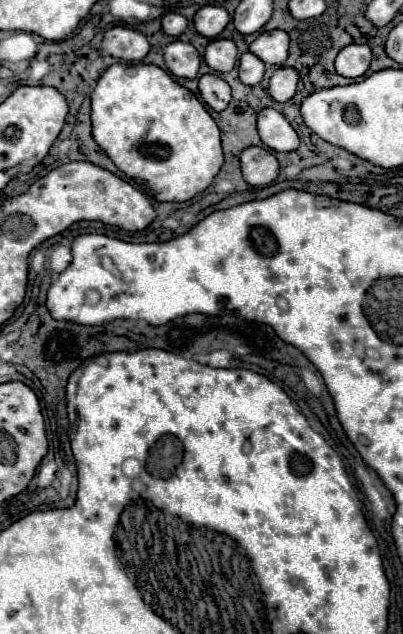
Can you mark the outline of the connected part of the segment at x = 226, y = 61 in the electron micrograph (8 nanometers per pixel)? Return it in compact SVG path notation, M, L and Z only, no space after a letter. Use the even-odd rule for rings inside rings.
M213 39L207 45L203 59L211 69L215 69L219 73L231 71L237 63L237 47L231 39Z

